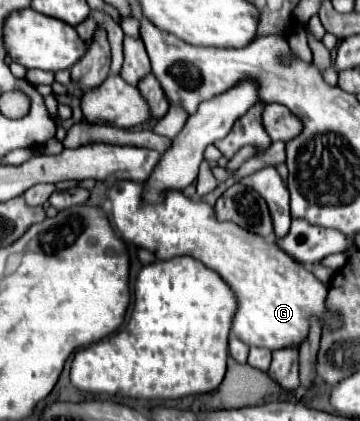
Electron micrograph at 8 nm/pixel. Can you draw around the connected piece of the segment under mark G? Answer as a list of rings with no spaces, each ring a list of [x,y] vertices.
[[[119,181],[115,189],[109,191],[109,201],[113,203],[113,223],[121,237],[127,243],[137,247],[145,247],[157,255],[157,259],[173,259],[181,255],[189,255],[201,261],[205,267],[219,273],[225,283],[235,291],[239,301],[239,311],[233,321],[233,335],[239,337],[249,347],[265,347],[269,351],[299,347],[309,335],[311,317],[315,317],[321,329],[339,329],[343,325],[343,317],[327,305],[327,285],[321,283],[305,265],[289,257],[273,239],[263,239],[255,233],[249,233],[233,223],[217,223],[213,207],[205,201],[191,201],[181,191],[169,191],[165,201],[159,205],[143,205],[143,185],[131,181]]]

